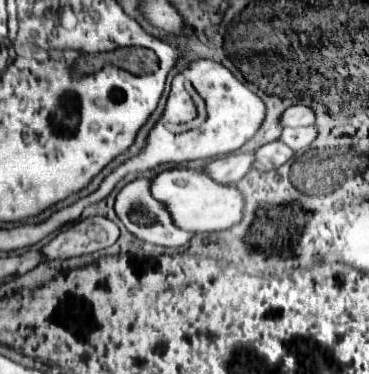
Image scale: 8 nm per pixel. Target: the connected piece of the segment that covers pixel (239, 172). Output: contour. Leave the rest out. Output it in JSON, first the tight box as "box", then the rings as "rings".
{"box":[204,151,254,183],"rings":[[[254,151],[214,159],[204,167],[204,171],[218,183],[238,183],[252,167],[254,167]]]}

